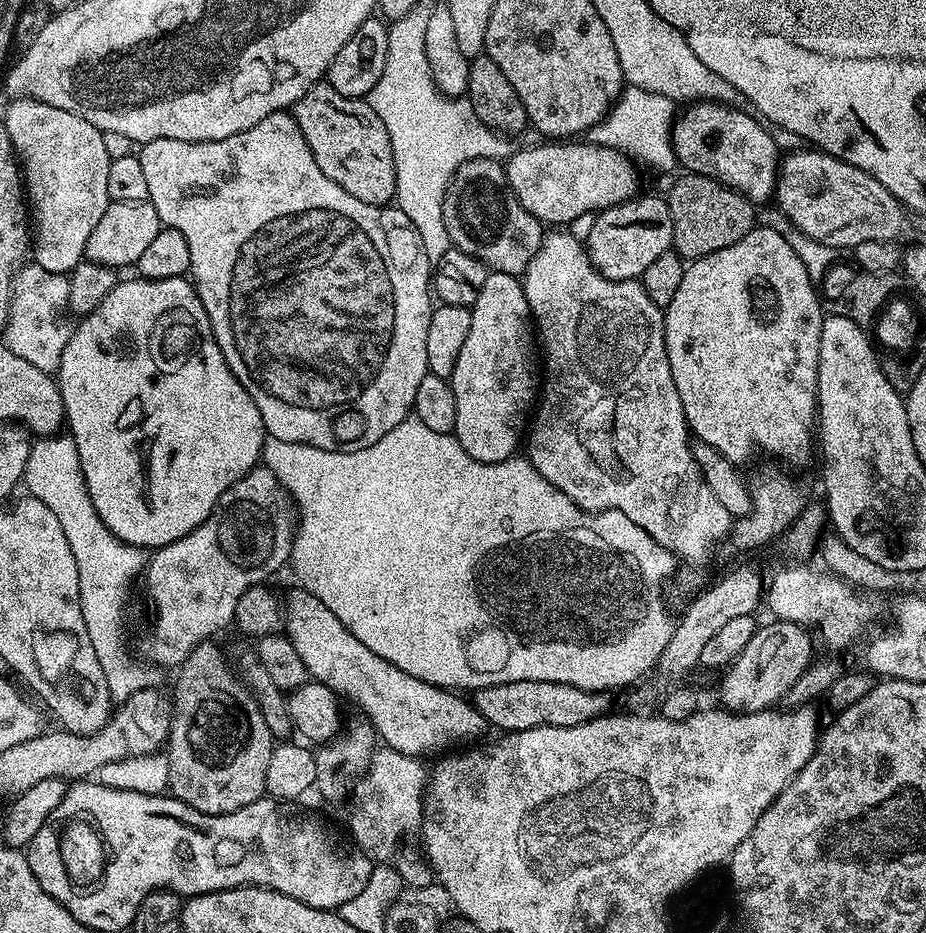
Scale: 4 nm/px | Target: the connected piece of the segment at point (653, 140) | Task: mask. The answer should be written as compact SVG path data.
M625 87L612 109L590 129L591 143L601 144L604 148L613 148L615 152L645 164L648 168L657 168L668 172L677 167L676 151L672 149L672 121L678 115L677 101L649 90Z

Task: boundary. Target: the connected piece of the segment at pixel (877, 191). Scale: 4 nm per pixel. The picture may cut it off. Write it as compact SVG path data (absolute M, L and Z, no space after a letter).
M819 150L807 151L789 151L781 159L780 174L776 178L774 204L788 215L791 227L810 239L837 250L855 250L862 242L895 241L895 236L904 228L906 209L894 198L894 194L890 194L890 190L886 190L886 186L882 186L882 182L878 182L870 174L858 170L858 166L850 166Z

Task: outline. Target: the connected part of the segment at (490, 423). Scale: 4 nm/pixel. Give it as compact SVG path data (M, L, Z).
M489 271L471 309L470 335L462 345L462 354L458 354L458 366L454 366L450 381L454 398L458 402L454 435L466 454L470 454L470 458L483 464L497 464L517 455L519 448L516 447L519 444L521 447L522 437L526 432L526 417L533 411L534 401L538 396L538 344L529 320L524 285L517 277L505 272Z

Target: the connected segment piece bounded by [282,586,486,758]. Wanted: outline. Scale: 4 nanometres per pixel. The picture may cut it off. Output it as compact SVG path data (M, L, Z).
M296 586L282 607L283 631L294 642L298 658L306 662L309 677L325 684L337 697L349 696L371 722L377 737L395 752L425 758L431 752L455 749L452 748L455 744L471 745L476 742L471 740L486 731L482 714L478 714L467 695L422 682L406 674L406 670L398 670L398 666L386 662L386 658L378 658L374 650L362 646L362 642L334 618L327 606L322 606L317 596L304 591L303 587Z

